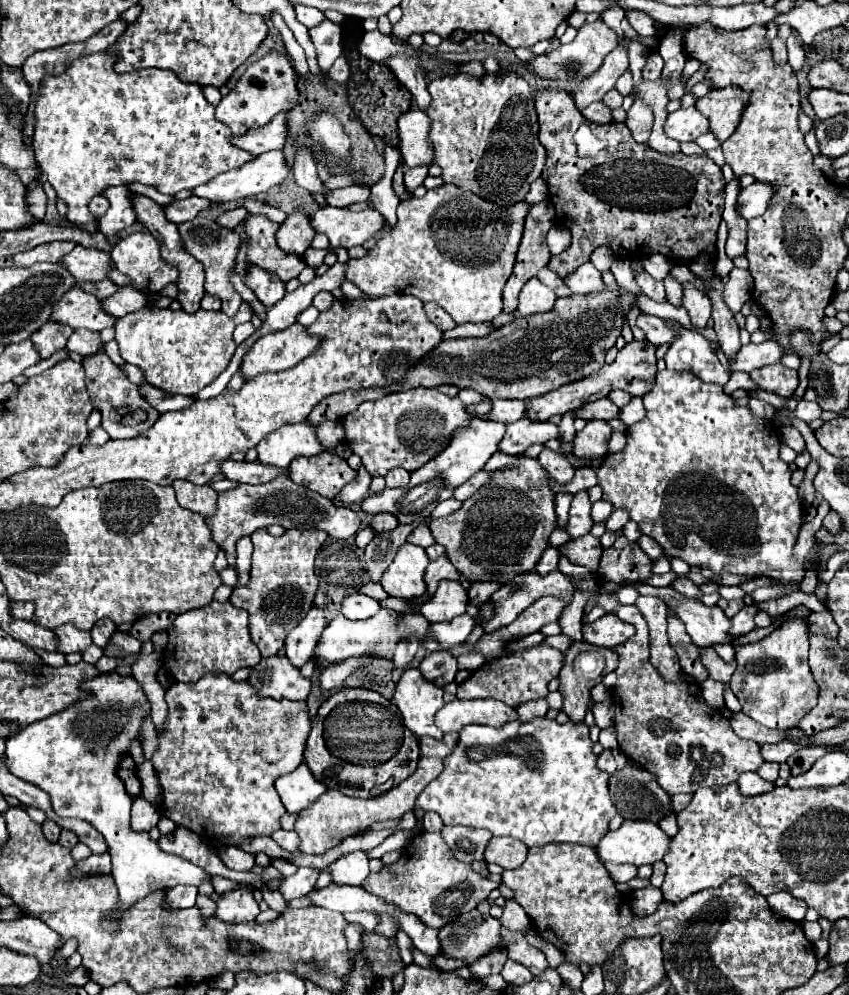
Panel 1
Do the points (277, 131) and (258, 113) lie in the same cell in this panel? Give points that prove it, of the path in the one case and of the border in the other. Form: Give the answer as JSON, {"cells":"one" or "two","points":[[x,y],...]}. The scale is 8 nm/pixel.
{"cells":"two","points":[[242,136],[252,132],[253,129],[260,129],[263,125],[269,124],[269,121],[272,121],[273,117],[276,117],[279,113],[286,112]]}

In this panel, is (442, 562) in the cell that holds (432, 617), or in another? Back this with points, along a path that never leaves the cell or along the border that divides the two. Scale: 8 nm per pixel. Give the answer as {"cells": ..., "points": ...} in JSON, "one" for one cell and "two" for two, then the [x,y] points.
{"cells":"two","points":[[428,598],[431,598],[433,596],[433,593],[435,593],[441,581],[459,580]]}

